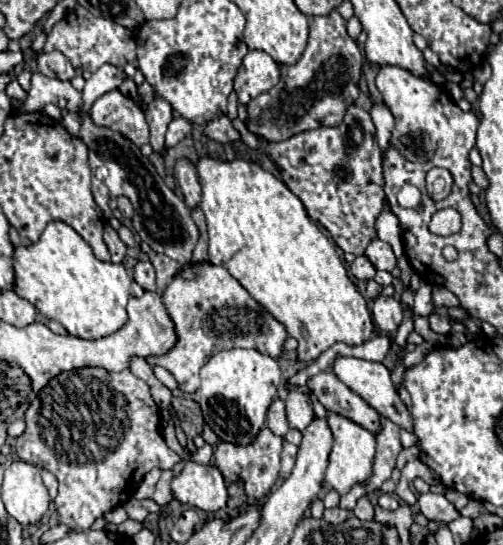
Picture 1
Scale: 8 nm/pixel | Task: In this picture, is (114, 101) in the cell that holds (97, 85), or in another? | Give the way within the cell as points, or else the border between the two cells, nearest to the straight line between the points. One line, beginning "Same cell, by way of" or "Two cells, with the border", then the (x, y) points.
Two cells, with the border (89, 114), (90, 109), (92, 109), (92, 105), (100, 97), (102, 97), (102, 95), (105, 95), (110, 91), (114, 91), (114, 89), (118, 89)

